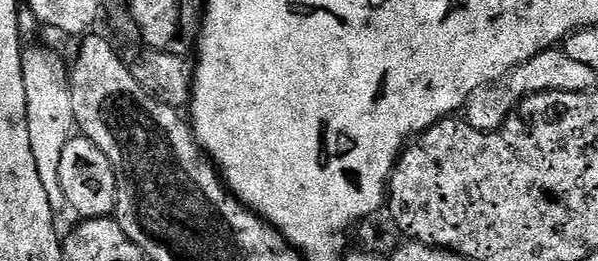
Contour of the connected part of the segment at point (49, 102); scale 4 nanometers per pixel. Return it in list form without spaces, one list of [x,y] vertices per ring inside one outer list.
[[[35,47],[31,51],[26,50],[23,55],[25,61],[25,88],[29,90],[29,132],[33,142],[33,152],[37,158],[37,164],[41,167],[41,176],[45,182],[45,188],[49,194],[49,200],[54,209],[66,206],[63,185],[59,181],[59,161],[63,161],[63,149],[67,149],[69,140],[74,138],[78,130],[77,118],[75,117],[75,105],[71,101],[71,67],[61,60],[57,51],[49,47]]]

